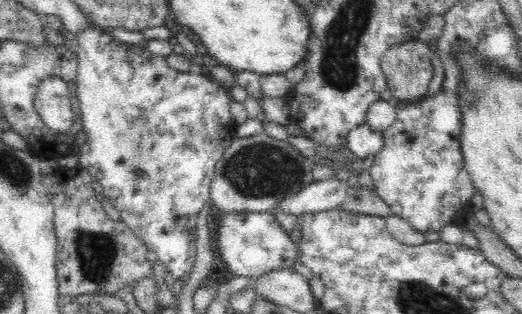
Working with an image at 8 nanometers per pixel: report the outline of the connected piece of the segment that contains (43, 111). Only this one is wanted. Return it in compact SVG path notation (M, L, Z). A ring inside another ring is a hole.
M59 76L46 77L38 87L33 107L53 133L73 126L75 105L67 83Z

